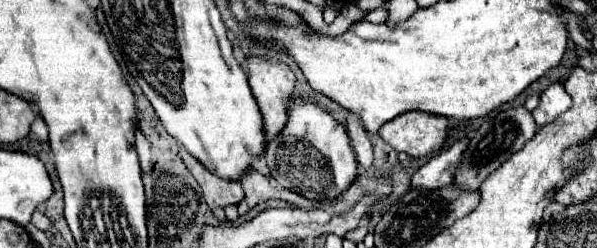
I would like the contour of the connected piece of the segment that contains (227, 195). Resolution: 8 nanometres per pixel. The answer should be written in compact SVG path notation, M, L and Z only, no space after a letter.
M181 147L181 157L191 175L201 185L209 209L239 205L243 201L243 189L239 181L223 181L221 177L215 177L215 173L203 169L203 165L199 165L199 161L195 161L195 157L191 157L183 147Z

